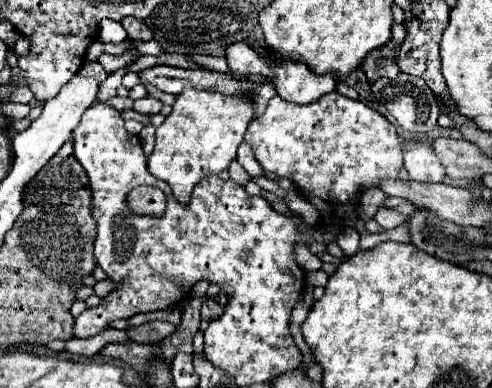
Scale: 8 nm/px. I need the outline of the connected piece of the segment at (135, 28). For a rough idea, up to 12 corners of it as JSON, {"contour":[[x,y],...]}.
{"contour":[[125,17],[121,19],[129,39],[153,39],[143,21]]}

